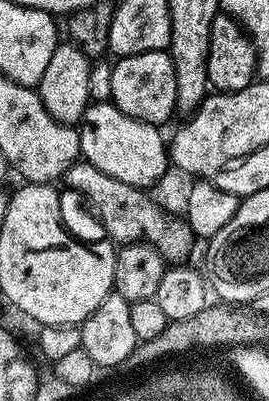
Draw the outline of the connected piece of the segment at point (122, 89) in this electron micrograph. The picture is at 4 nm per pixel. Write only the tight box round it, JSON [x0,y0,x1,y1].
[110,50,178,128]

